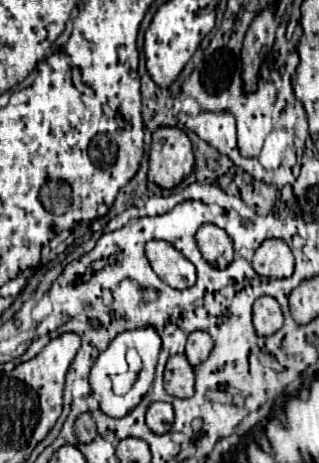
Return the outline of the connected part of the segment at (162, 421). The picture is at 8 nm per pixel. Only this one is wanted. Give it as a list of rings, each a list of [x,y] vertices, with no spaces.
[[[163,401],[151,403],[145,419],[147,419],[147,425],[153,433],[167,433],[173,425],[173,407]]]

